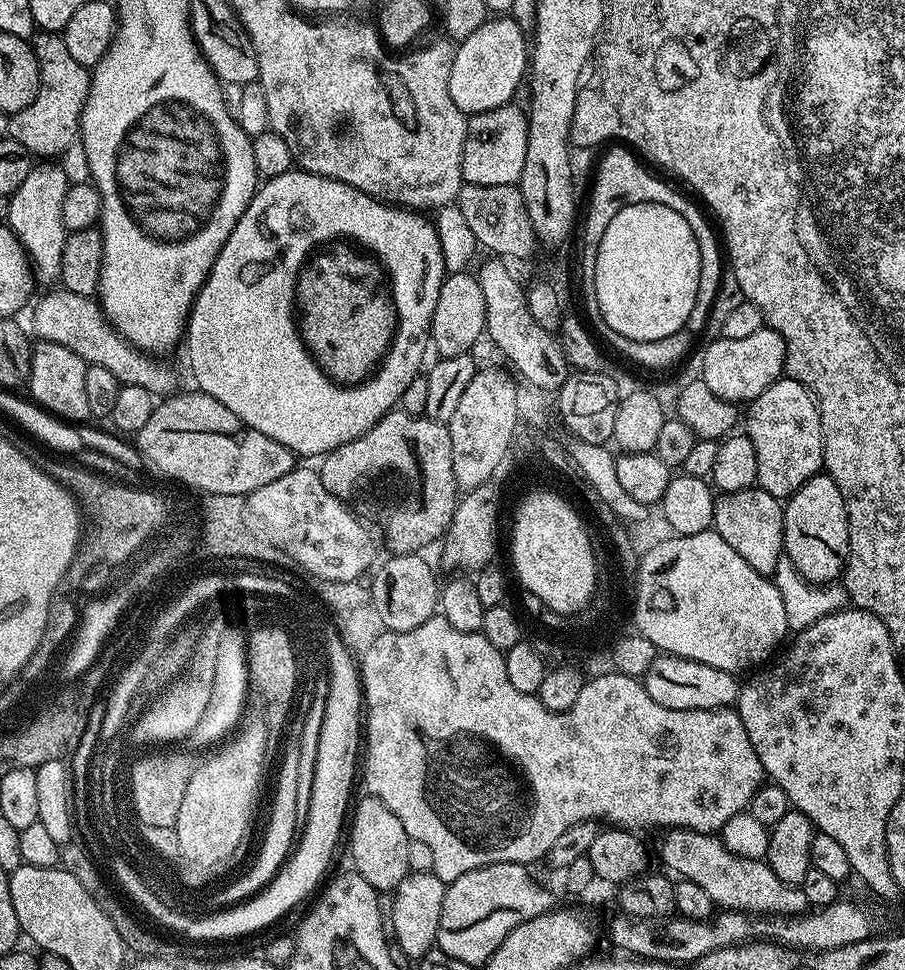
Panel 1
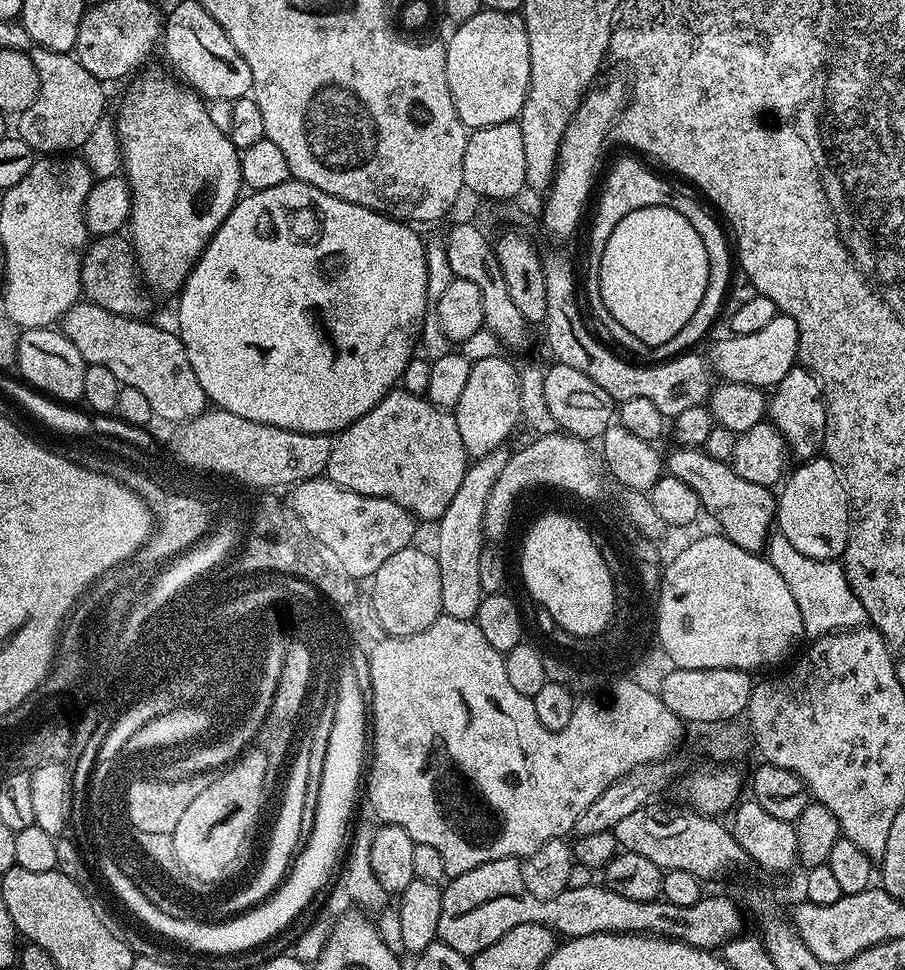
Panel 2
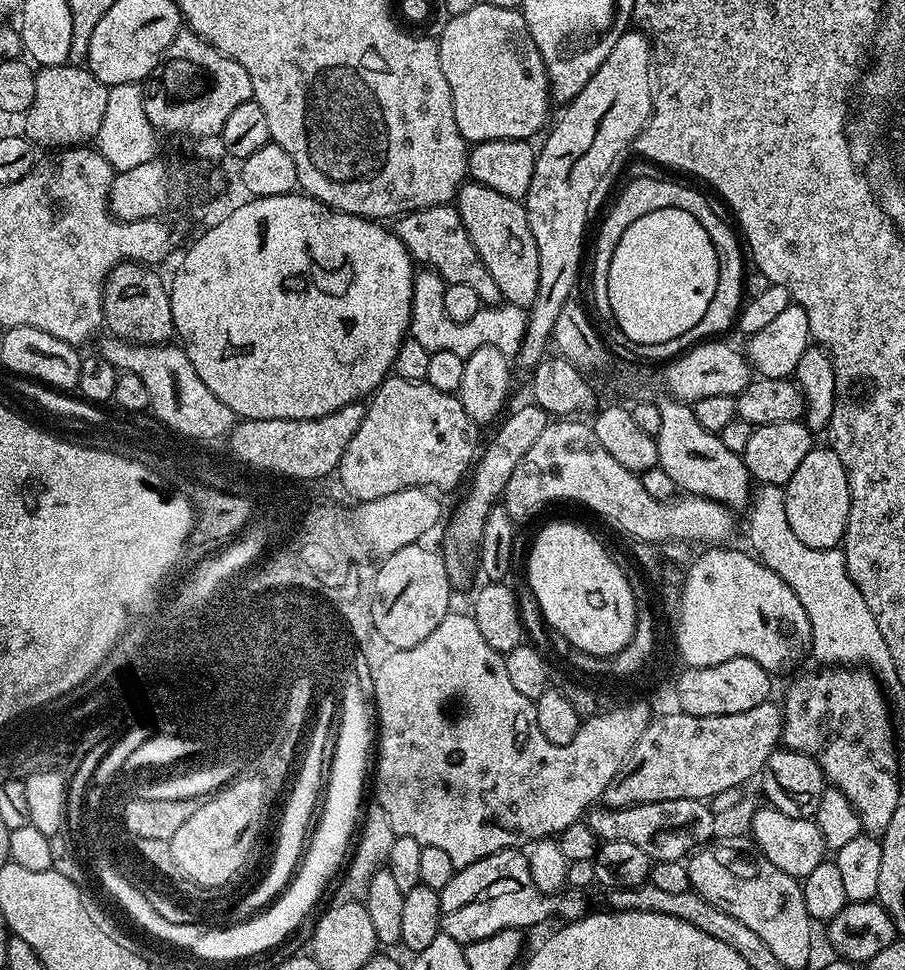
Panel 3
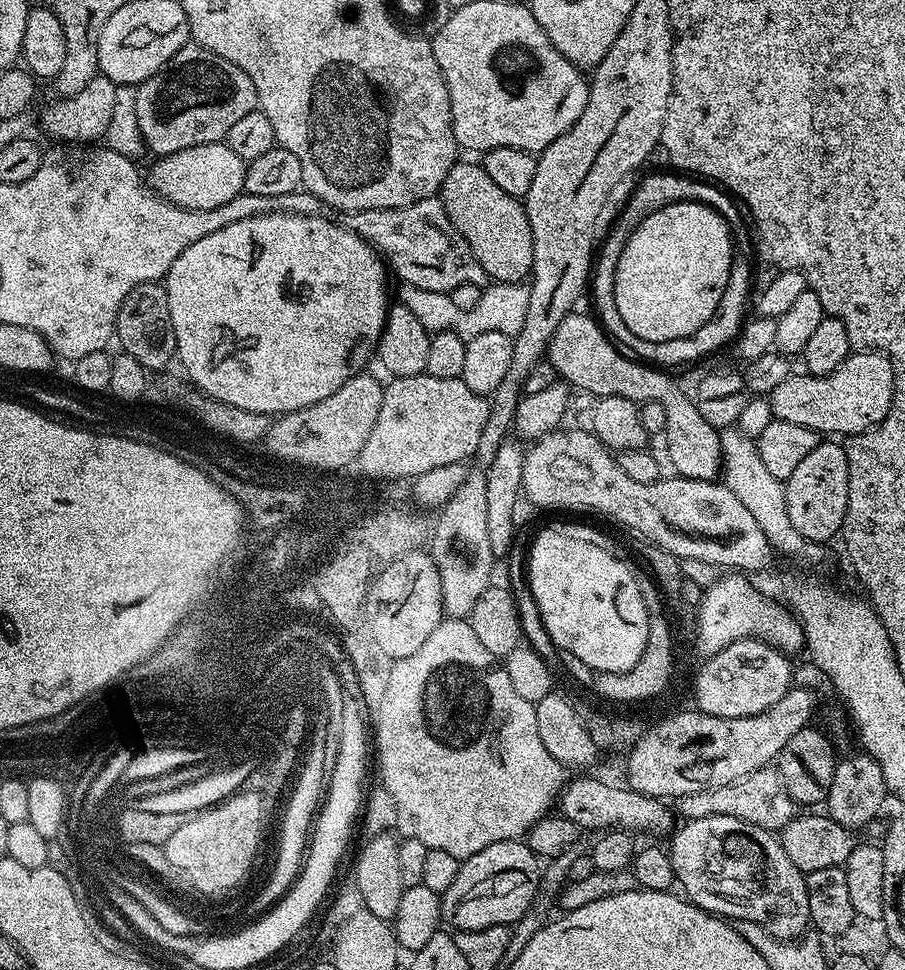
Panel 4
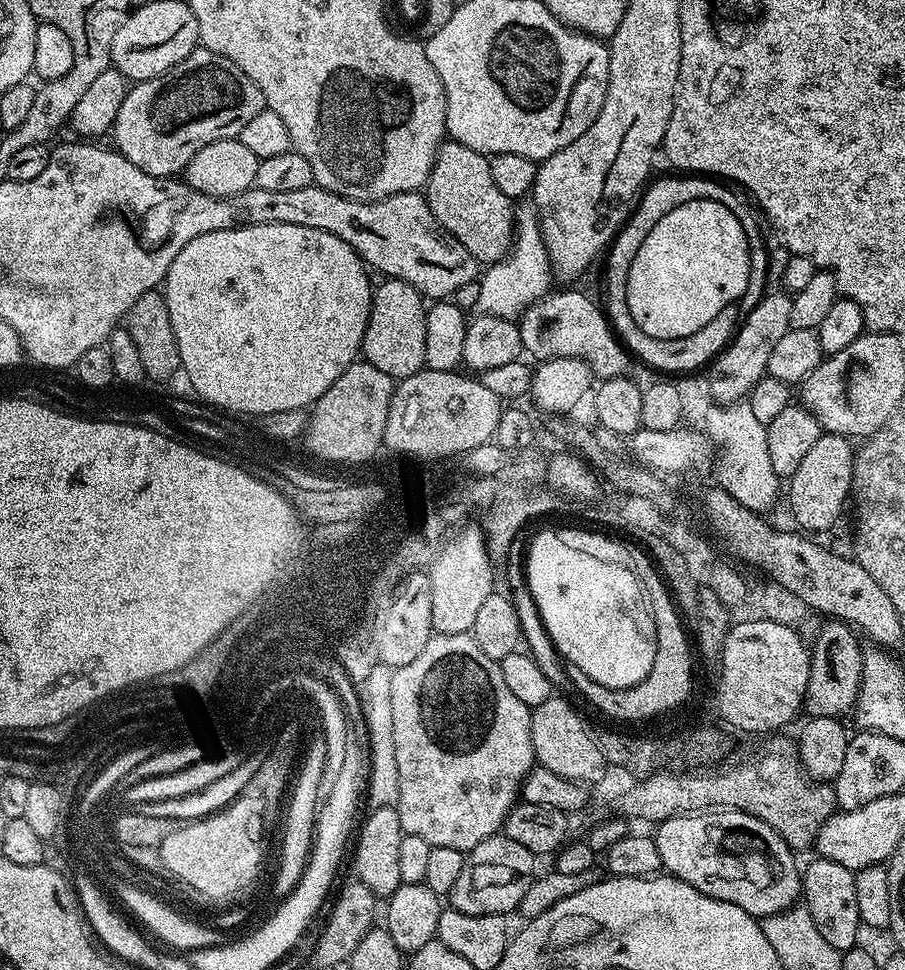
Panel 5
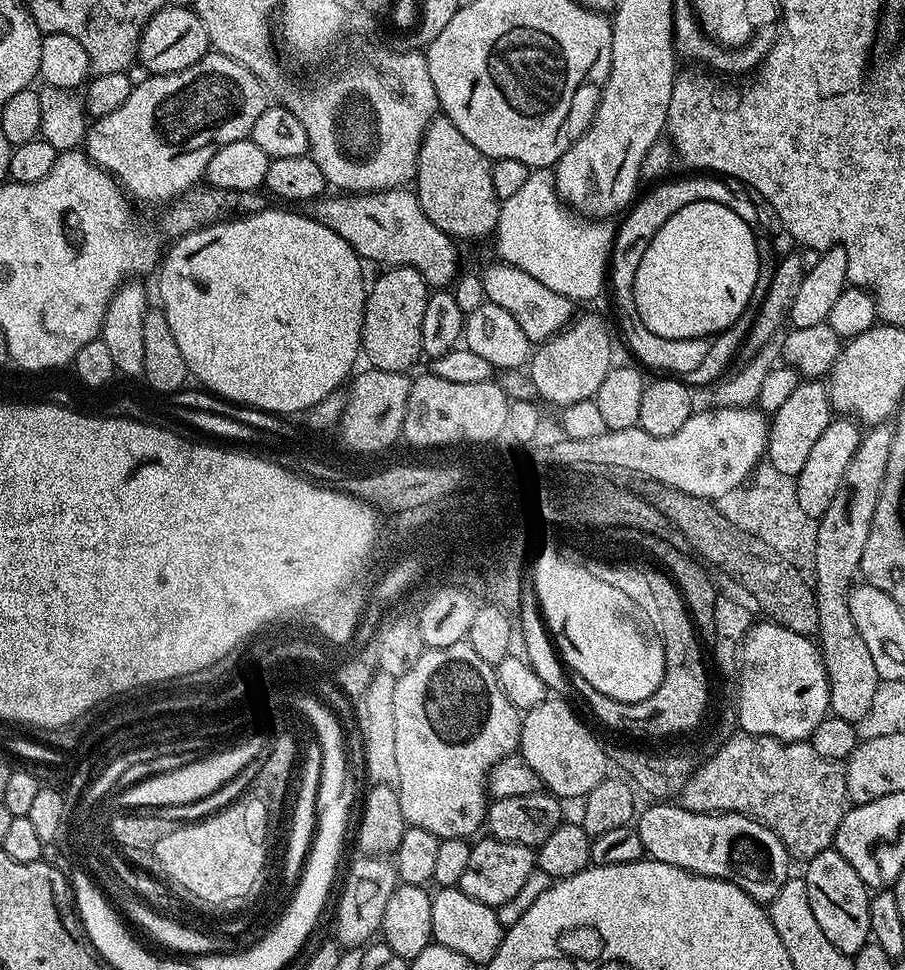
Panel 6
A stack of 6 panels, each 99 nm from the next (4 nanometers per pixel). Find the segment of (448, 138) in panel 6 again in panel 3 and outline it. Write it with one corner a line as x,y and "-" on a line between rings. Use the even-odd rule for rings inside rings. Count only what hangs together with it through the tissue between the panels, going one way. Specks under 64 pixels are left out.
468,182
456,193
454,207
460,212
462,226
466,226
470,234
470,242
474,242
474,250
478,250
479,257
497,283
501,299
505,303
525,310
531,308
538,294
538,242
534,242
534,234
530,234
530,222
526,218
523,203
514,198
506,198
506,194
498,194
498,190
490,190
490,186

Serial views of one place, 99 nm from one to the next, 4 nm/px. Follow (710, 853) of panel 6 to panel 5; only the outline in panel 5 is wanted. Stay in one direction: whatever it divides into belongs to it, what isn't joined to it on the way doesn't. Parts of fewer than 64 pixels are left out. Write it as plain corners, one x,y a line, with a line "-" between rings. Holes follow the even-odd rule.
709,810
703,814
661,820
655,828
654,839
664,863
663,871
702,890
702,894
710,898
734,902
734,906
742,906
746,914
757,918
785,912
801,899
802,872
798,864
796,868
796,860
792,857
795,856
793,849
770,826
766,826
766,822
750,814
731,810

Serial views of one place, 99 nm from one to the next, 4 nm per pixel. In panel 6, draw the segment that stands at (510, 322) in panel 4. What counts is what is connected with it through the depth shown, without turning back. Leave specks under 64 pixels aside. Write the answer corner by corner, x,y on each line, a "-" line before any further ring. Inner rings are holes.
547,168
529,171
524,185
511,198
500,205
498,222
494,233
496,252
505,264
512,264
518,270
526,270
530,278
538,278
542,286
570,298
573,302
592,300
600,291
605,291
609,275
609,259
612,255
613,221
608,218
585,218
565,206
556,193
556,177

